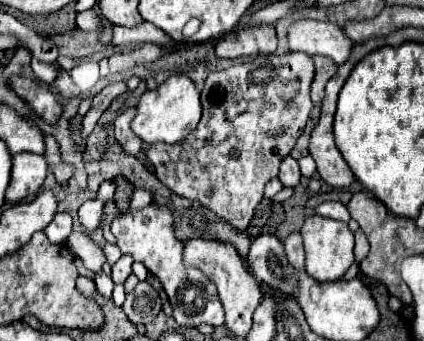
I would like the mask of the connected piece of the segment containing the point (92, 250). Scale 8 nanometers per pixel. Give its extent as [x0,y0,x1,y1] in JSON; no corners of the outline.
[72,239,106,273]

